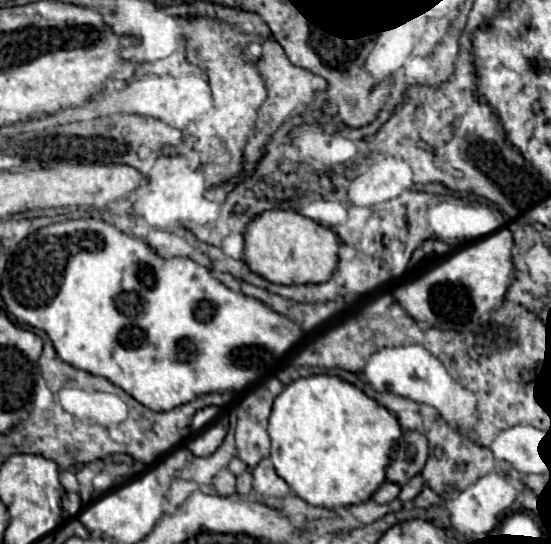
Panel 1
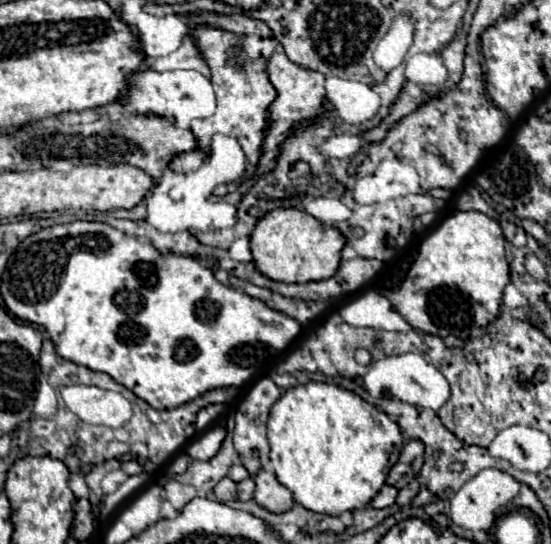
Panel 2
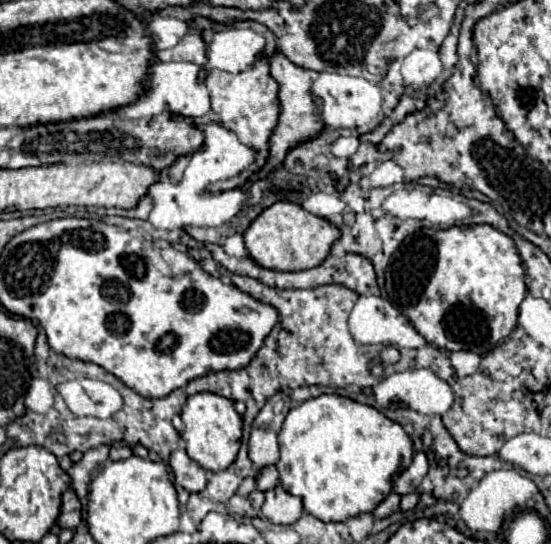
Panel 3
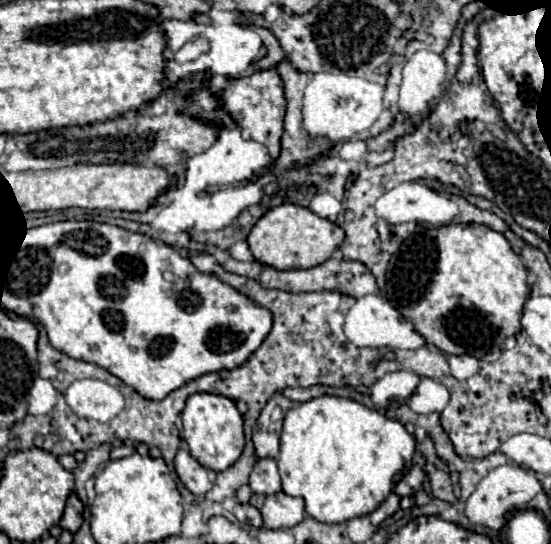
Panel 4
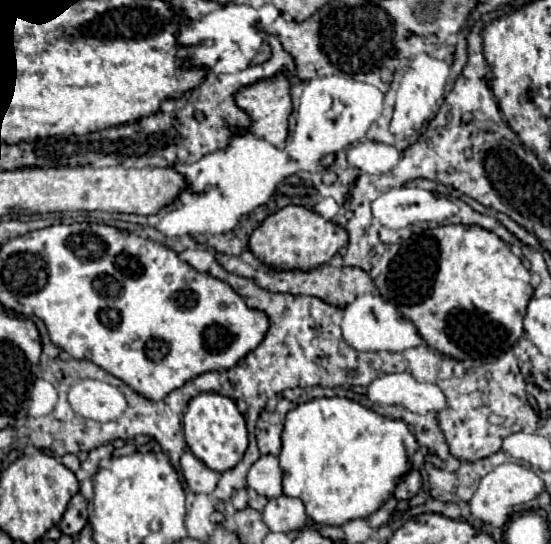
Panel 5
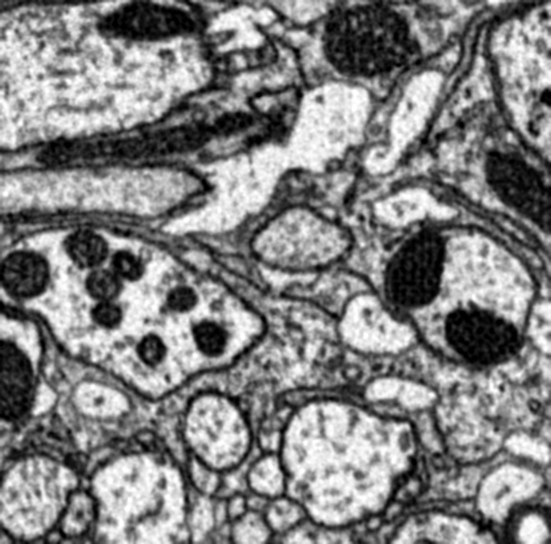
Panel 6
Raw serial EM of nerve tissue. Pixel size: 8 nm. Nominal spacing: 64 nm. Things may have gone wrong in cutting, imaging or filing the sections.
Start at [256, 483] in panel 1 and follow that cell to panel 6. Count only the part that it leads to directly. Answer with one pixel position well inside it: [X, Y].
[282, 514]

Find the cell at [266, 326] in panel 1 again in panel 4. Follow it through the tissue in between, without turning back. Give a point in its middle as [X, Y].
[108, 296]

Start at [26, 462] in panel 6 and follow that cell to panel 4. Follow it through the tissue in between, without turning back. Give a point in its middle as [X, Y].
[35, 488]

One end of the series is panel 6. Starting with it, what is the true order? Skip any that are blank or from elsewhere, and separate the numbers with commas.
6, 5, 4, 3, 2, 1

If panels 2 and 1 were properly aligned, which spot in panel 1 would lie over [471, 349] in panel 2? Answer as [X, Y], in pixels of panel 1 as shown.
[473, 344]

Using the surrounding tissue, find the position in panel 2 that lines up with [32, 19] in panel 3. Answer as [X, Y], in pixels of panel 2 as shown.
[33, 20]

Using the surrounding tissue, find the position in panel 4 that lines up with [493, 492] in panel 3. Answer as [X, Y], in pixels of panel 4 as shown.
[493, 492]

